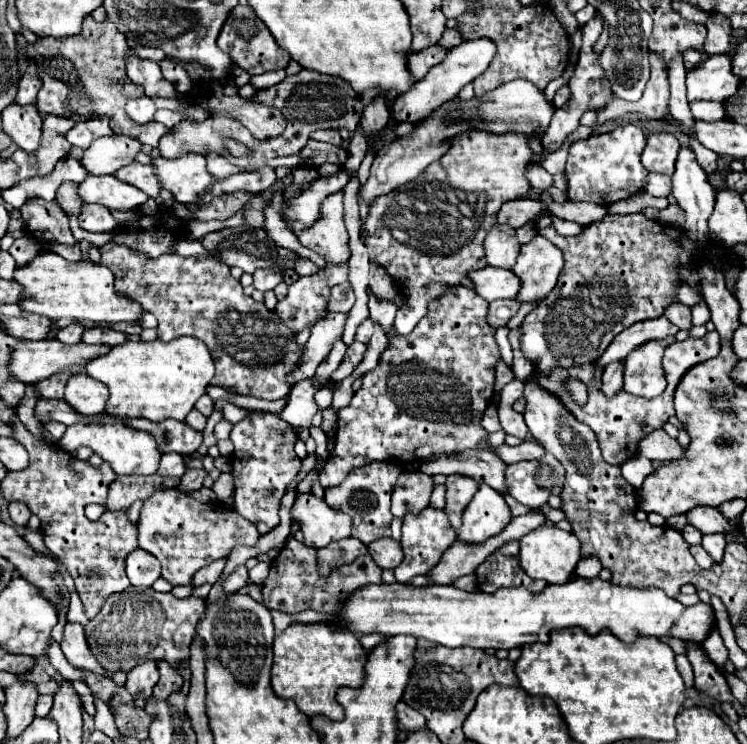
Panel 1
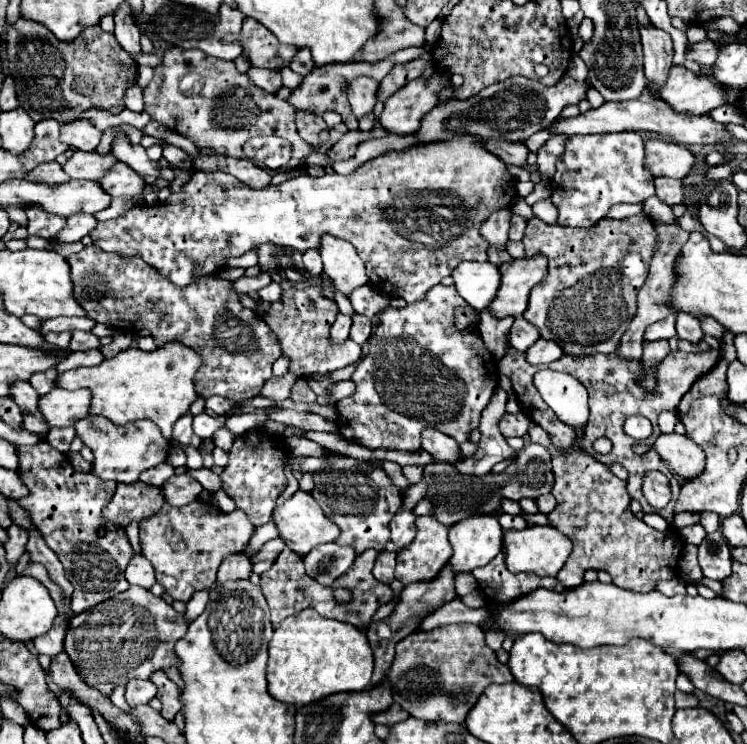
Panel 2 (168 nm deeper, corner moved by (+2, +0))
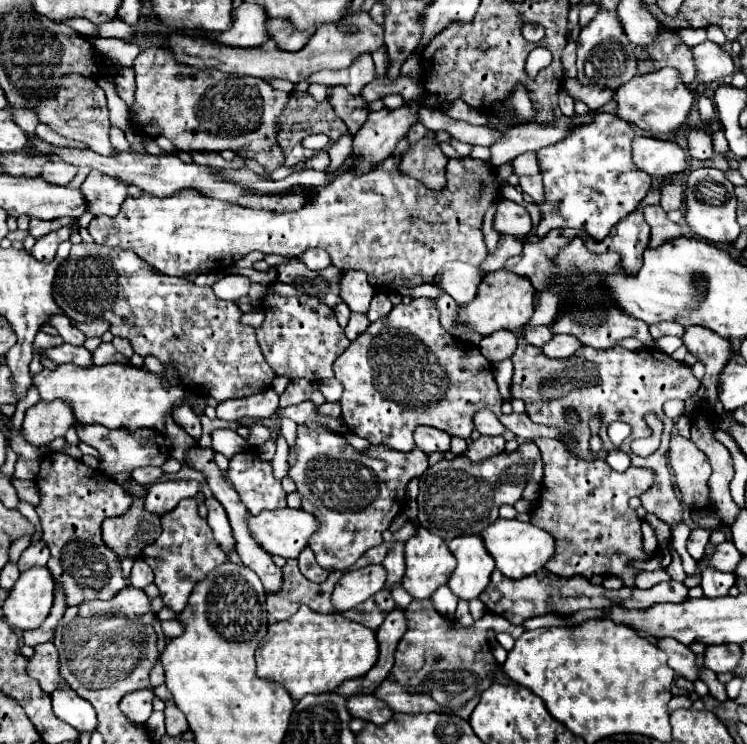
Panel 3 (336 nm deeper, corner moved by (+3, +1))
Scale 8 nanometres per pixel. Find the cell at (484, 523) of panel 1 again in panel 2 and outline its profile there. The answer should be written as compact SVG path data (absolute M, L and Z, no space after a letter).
M477 514L473 518L465 518L465 522L457 522L457 526L449 528L449 542L453 546L449 564L455 574L469 574L479 566L487 566L501 552L501 526L497 522L497 514Z

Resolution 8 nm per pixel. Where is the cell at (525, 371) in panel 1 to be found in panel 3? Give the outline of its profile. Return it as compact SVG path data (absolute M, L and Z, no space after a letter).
M554 335L552 341L548 341L548 345L542 347L542 351L544 351L544 355L548 355L552 359L566 359L578 347L582 347L582 343L576 337L572 337L572 335Z

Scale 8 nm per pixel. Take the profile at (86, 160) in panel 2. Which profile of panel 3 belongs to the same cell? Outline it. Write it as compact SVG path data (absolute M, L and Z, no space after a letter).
M48 161L42 171L42 177L54 185L68 185L74 179L74 175L76 169L66 161Z

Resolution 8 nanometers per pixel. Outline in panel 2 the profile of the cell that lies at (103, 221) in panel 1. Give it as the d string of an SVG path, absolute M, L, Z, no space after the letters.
M75 214L75 216L69 216L67 218L67 226L51 240L51 246L55 244L63 244L63 242L77 242L81 240L83 236L91 234L93 226L97 226L97 220L95 216L89 216L89 214Z

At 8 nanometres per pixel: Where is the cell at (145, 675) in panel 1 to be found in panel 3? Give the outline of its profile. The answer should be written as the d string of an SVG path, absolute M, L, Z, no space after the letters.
M150 689L132 691L132 693L122 697L120 709L128 719L144 723L152 713L152 699L154 699L154 693Z

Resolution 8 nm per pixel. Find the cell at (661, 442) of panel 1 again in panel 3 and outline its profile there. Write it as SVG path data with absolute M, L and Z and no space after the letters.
M674 433L670 439L668 455L670 467L674 471L674 481L682 493L682 501L692 511L708 509L708 457L690 439L678 433Z

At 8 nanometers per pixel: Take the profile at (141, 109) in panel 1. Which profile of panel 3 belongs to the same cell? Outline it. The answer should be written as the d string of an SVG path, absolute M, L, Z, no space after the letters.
M130 67L120 69L120 73L116 75L116 91L118 91L118 95L126 101L126 105L132 105L132 101L134 101L134 91L136 91L134 69L130 69Z

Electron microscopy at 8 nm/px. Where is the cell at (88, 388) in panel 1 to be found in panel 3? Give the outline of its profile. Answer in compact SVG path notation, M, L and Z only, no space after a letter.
M38 401L26 411L22 429L30 443L48 445L56 437L64 437L66 431L76 423L72 409L64 401Z

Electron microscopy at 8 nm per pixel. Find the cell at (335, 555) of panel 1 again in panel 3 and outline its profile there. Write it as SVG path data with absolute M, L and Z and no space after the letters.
M304 547L300 557L298 557L298 563L300 563L300 571L306 579L314 581L314 583L322 583L328 579L328 575L332 573L332 569L324 569L318 565L318 561L314 559L314 553L310 547Z

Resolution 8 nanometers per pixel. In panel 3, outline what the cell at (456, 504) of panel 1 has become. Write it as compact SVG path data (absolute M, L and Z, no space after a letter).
M480 435L476 441L472 441L466 449L466 457L470 461L484 461L488 457L494 457L504 451L504 439L502 437L492 437L492 435Z

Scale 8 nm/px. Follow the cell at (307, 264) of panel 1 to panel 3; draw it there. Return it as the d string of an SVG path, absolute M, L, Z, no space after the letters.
M308 249L308 253L300 255L300 261L304 261L306 267L314 269L314 271L326 269L332 263L330 257L328 257L328 253L324 253L324 249Z

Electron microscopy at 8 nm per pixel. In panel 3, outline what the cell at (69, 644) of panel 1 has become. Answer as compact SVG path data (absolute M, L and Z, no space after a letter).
M34 541L28 549L24 549L24 553L20 555L20 561L18 561L18 569L20 571L28 571L30 567L34 565L40 565L44 567L48 563L48 557L50 557L50 551L48 547L44 545L44 541Z

